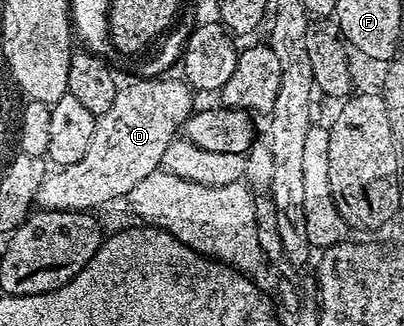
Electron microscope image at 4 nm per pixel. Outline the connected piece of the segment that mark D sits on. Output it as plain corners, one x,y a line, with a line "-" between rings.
170,77
158,78
136,78
135,83
123,83
120,86
117,97
113,97
113,105
109,105
106,113
101,113
95,120
95,128
93,129
93,137
89,137
89,146
85,149
81,161
73,161
73,165
65,165
58,169
52,170
43,178
41,189
37,189
35,194
35,207
45,211
85,211
90,212
91,207
96,209
102,208
108,203
113,203
122,200
128,193
129,189
133,189
133,185
137,185
137,181
142,181
144,177
149,177
149,173
160,170
160,159
165,153
166,146
169,145
180,134
181,128
187,122
187,118
193,114
193,106
191,107
191,95
193,96
192,88
188,87
182,78
169,79

